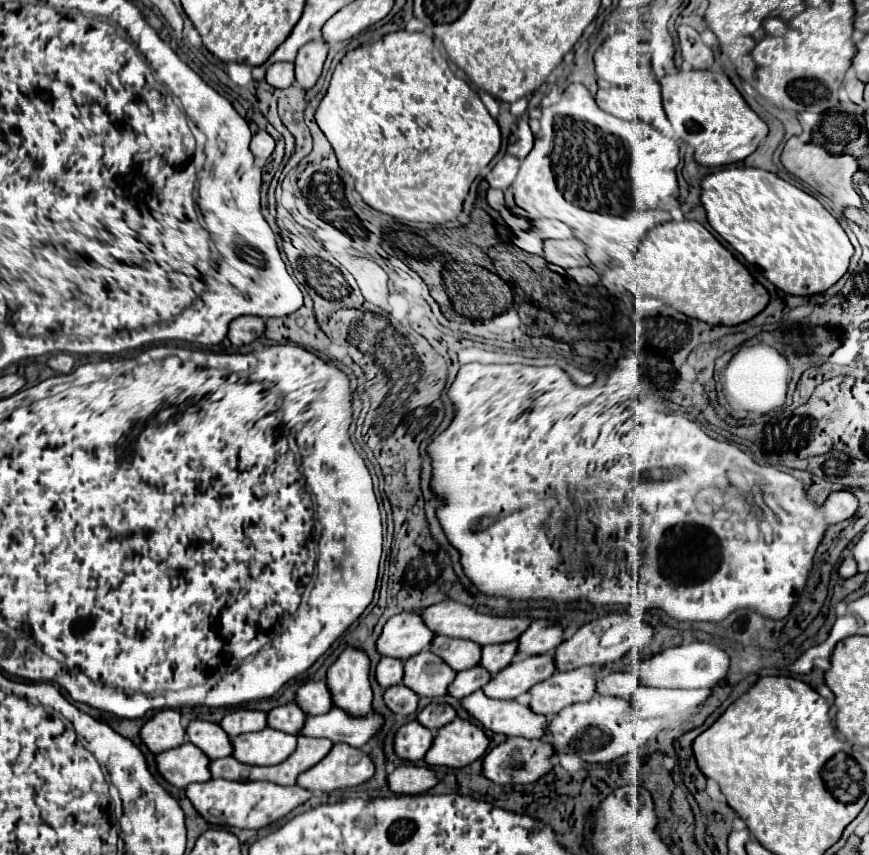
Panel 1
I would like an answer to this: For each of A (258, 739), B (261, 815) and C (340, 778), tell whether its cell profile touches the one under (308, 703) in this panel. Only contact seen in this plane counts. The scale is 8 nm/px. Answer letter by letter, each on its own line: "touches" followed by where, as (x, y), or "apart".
A: apart
B: apart
C: apart

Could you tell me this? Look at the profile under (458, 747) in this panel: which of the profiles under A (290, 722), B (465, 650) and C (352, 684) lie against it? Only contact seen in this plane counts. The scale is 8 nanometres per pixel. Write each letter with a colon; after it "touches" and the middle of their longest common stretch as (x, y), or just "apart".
A: apart
B: apart
C: apart

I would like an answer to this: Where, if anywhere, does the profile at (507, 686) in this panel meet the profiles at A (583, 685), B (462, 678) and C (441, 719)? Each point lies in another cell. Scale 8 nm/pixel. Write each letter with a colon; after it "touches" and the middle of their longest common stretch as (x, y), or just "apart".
A: touches (543, 680)
B: touches (488, 683)
C: apart

